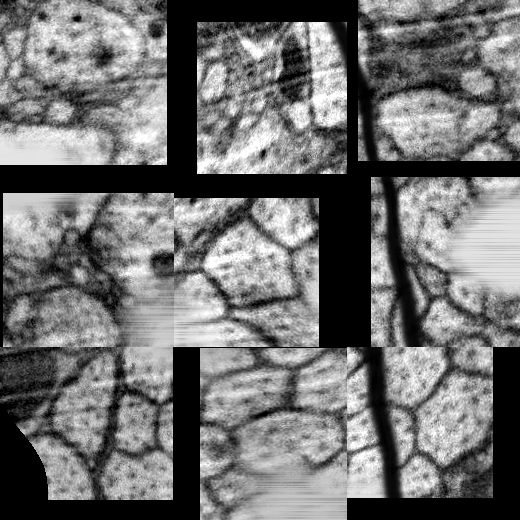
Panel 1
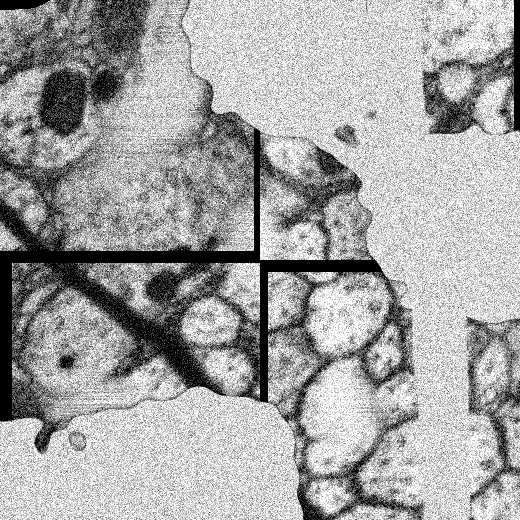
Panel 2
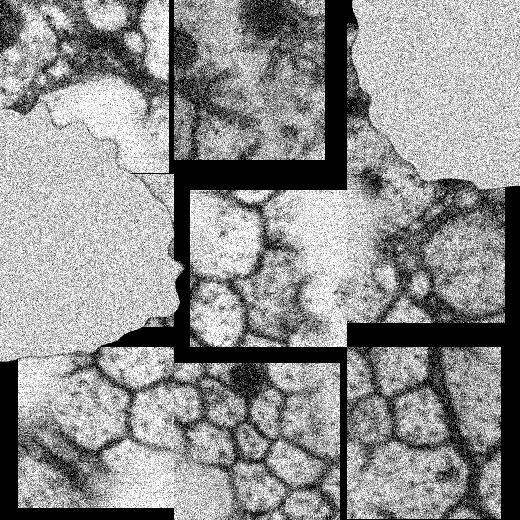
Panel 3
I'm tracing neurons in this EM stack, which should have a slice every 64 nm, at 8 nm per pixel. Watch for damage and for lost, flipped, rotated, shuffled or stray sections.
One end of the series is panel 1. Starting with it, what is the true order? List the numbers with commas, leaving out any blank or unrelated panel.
1, 3, 2

